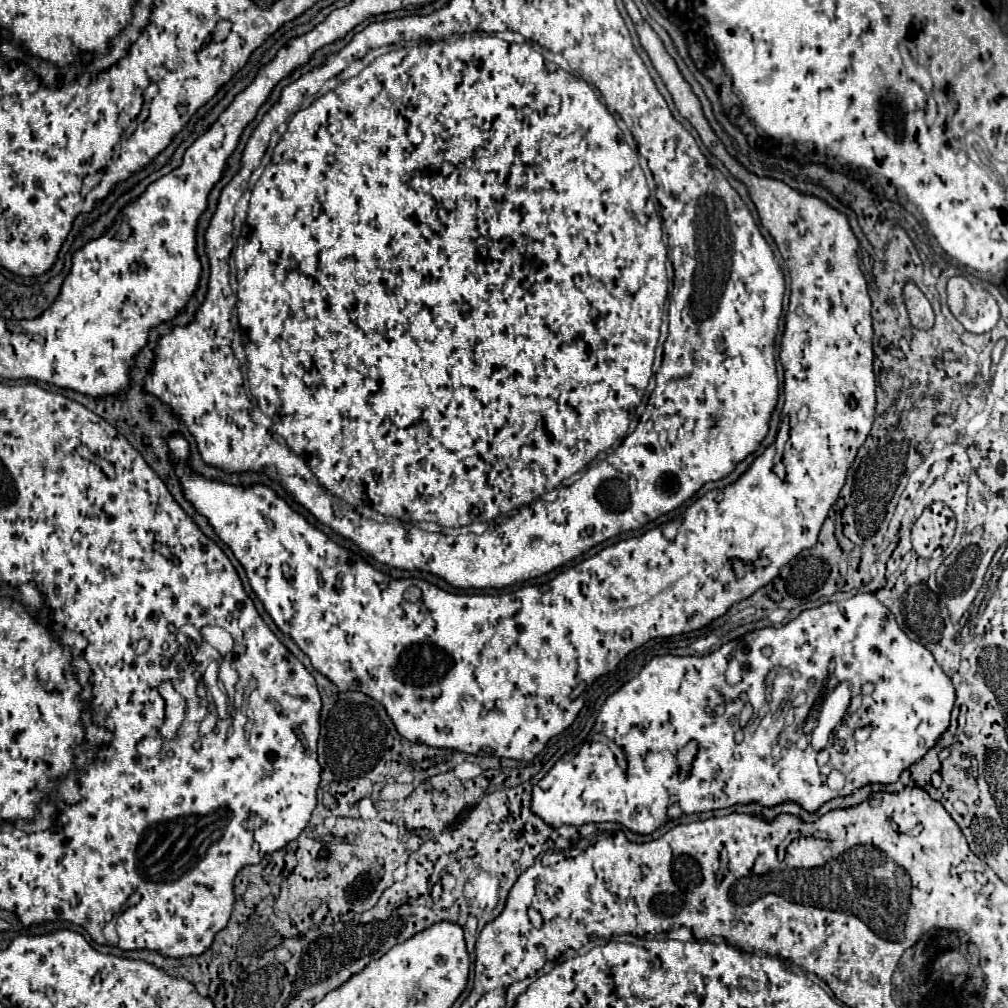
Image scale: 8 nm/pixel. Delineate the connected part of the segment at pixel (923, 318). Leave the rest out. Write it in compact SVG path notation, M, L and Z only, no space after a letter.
M908 283L904 287L904 299L906 299L906 307L908 307L908 315L910 315L912 325L918 329L930 329L932 307L930 307L928 299L924 297L924 293L914 283Z

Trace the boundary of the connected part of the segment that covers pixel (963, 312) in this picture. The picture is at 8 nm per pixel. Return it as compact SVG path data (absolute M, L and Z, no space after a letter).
M952 277L946 287L947 304L952 315L970 333L988 333L1000 319L996 299L984 291L974 289L966 277Z

